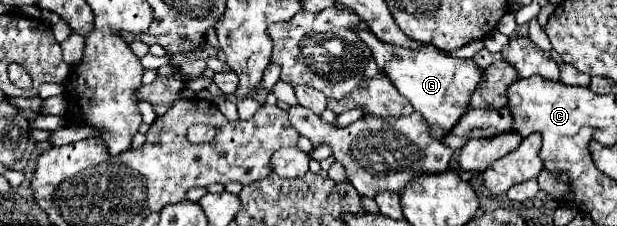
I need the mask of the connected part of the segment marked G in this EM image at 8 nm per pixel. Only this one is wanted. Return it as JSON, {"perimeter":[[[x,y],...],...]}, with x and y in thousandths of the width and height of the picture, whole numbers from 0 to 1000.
{"perimeter":[[[580,137],[580,164],[603,217],[613,296],[622,314],[622,332],[632,341],[639,385],[668,456],[677,500],[687,509],[687,527],[700,562],[700,597],[707,615],[723,606],[746,535],[746,518],[759,491],[759,447],[765,412],[778,385],[784,314],[778,314],[765,261],[736,261],[716,243],[716,226],[703,199],[687,199],[677,226],[665,226],[619,190],[600,137]]]}

